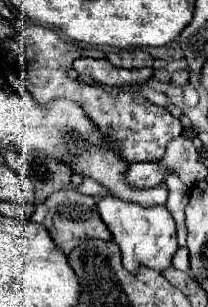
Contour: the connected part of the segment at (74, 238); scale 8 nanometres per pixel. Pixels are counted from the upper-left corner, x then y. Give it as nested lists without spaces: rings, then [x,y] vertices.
[[[62,189],[58,193],[52,193],[42,205],[36,205],[36,211],[32,215],[34,223],[44,223],[54,243],[64,251],[66,255],[82,241],[82,239],[102,239],[112,241],[112,235],[106,225],[102,225],[102,219],[96,209],[96,199],[90,195],[82,195],[74,189]]]

